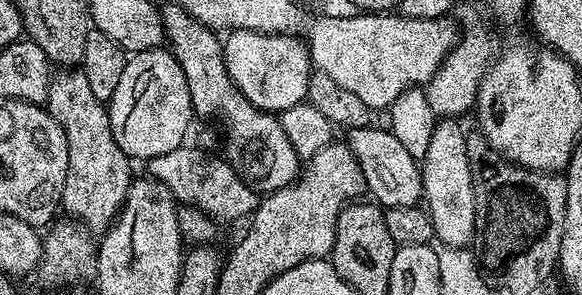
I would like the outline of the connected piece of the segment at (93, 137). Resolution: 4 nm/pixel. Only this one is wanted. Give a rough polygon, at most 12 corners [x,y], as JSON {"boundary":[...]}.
{"boundary":[[80,69],[49,80],[67,137],[61,207],[104,233],[133,182]]}

